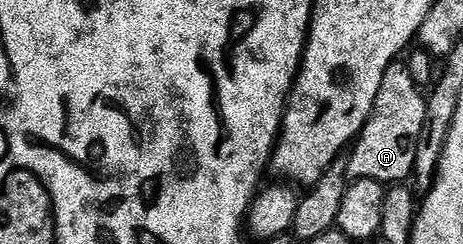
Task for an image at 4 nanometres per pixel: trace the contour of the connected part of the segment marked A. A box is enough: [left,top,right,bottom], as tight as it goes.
[345,61,426,184]

